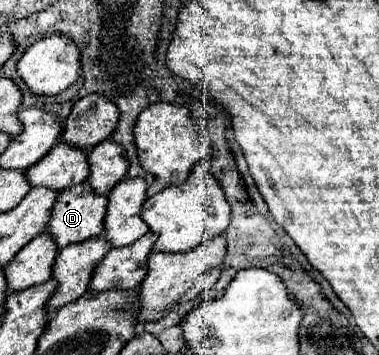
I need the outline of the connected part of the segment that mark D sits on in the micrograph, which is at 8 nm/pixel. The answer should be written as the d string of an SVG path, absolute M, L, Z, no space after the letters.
M80 183L76 187L62 191L56 197L54 207L50 211L50 221L48 221L46 231L60 249L66 245L72 245L72 243L82 243L82 241L98 237L104 231L104 225L102 225L104 213L106 213L106 197L94 195L88 183Z

